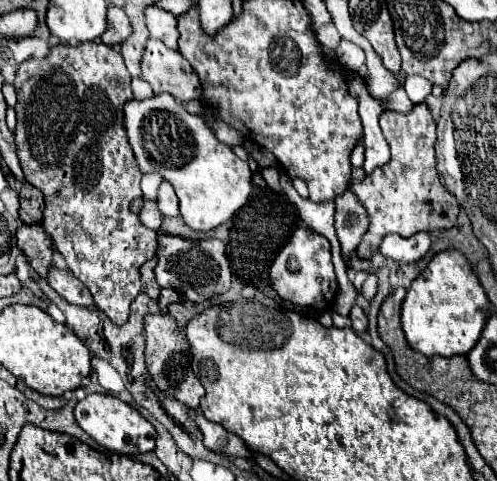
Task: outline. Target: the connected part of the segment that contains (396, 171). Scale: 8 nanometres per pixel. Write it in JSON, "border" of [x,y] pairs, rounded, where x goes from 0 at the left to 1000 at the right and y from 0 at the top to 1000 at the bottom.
{"border":[[[857,214],[837,218],[821,239],[773,231],[765,243],[765,264],[785,301],[785,335],[740,360],[728,376],[708,376],[700,389],[736,430],[744,451],[740,484],[716,518],[724,538],[744,538],[765,518],[765,505],[781,484],[825,493],[845,480],[905,476],[918,468],[926,439],[922,418],[889,389],[877,360],[877,252]]]}

